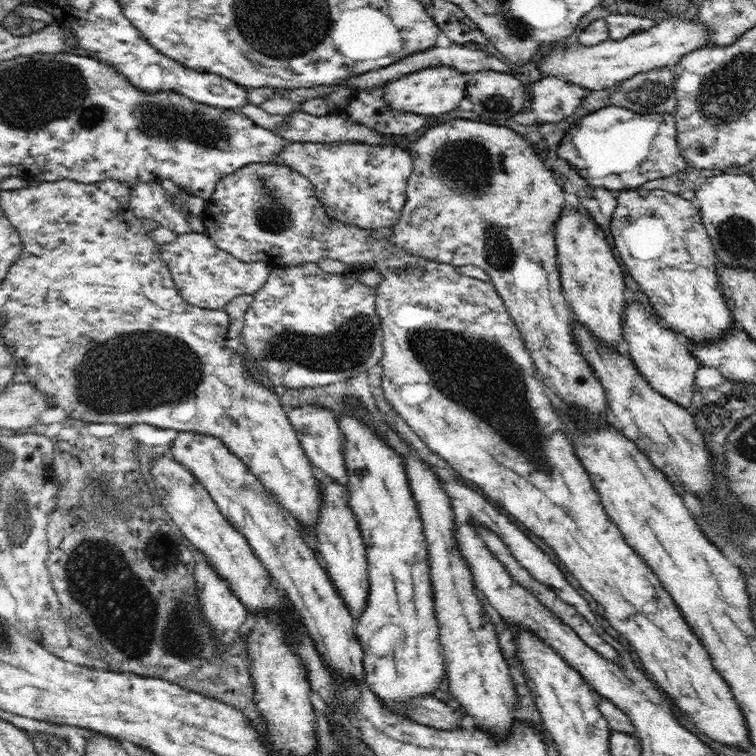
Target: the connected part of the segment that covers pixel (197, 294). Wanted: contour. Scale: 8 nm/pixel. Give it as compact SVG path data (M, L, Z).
M207 233L177 234L172 242L158 245L172 275L178 294L190 305L210 310L224 309L232 298L258 292L268 280L270 268L264 262L242 262L218 248Z

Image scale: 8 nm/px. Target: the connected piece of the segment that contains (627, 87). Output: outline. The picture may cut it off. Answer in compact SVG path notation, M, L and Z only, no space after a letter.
M660 67L654 68L648 72L642 72L632 76L632 78L626 78L622 83L620 90L611 94L612 98L608 101L608 104L616 104L617 107L624 107L634 113L642 114L660 114L662 112L668 112L673 114L676 111L677 96L675 88L673 87L674 73L672 68Z

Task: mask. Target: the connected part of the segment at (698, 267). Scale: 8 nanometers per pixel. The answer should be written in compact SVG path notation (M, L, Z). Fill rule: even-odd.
M662 189L622 190L616 197L617 207L610 220L610 230L615 246L626 264L628 272L649 298L656 317L673 330L677 330L683 340L690 342L716 342L720 340L732 324L736 324L730 307L718 283L717 254L713 250L711 238L703 225L701 212L692 203L677 193Z

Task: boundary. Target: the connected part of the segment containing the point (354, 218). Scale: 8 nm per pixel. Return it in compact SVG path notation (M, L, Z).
M288 142L281 150L281 159L290 168L310 179L314 195L326 207L326 212L338 221L355 224L373 231L393 227L400 218L406 202L406 185L412 179L412 155L398 145L370 145L357 142Z

